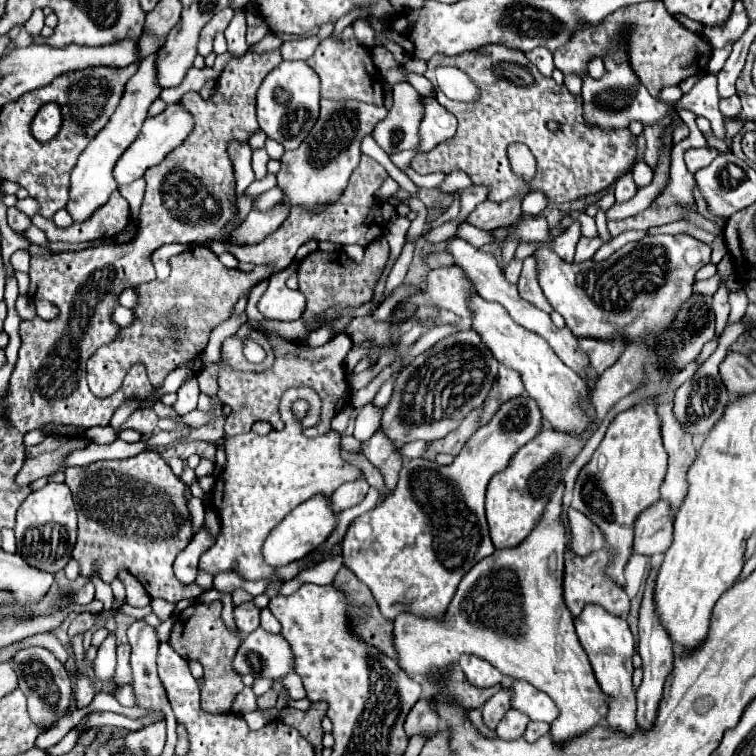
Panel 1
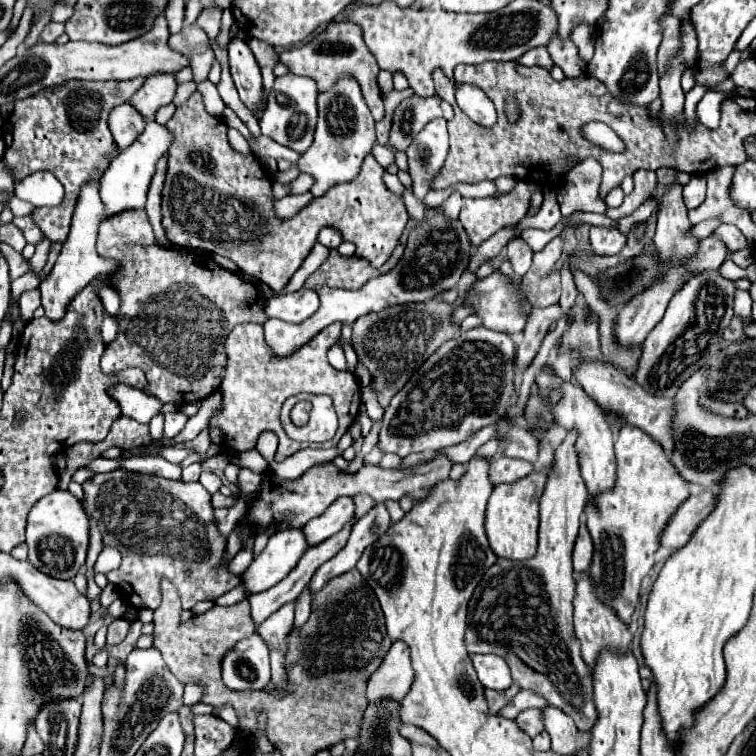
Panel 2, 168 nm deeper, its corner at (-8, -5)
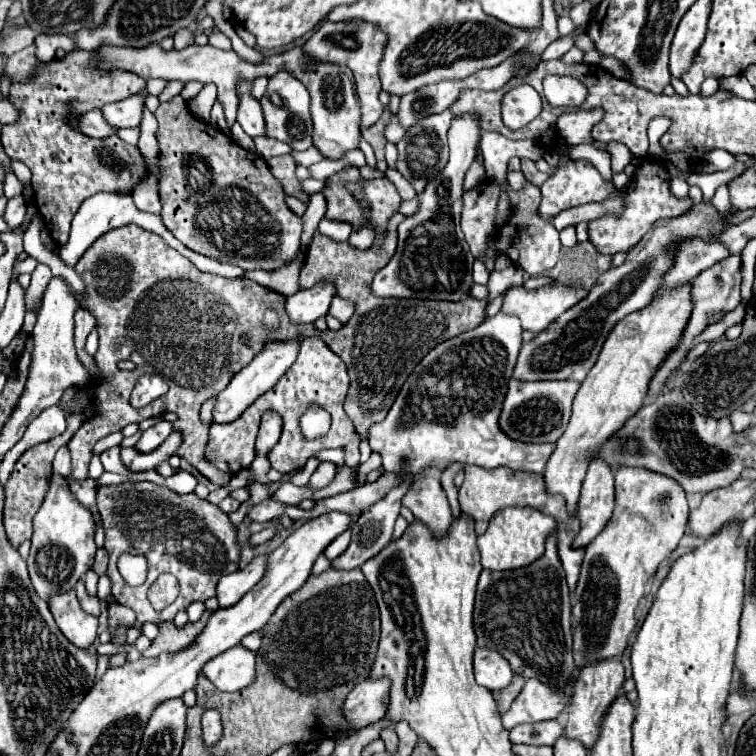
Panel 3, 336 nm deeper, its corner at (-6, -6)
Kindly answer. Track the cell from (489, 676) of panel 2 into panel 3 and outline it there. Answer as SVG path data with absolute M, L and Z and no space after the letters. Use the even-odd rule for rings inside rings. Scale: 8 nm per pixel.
M477 649L473 657L473 667L475 667L477 683L487 687L489 691L503 689L513 679L513 671L509 663L497 651L491 649Z

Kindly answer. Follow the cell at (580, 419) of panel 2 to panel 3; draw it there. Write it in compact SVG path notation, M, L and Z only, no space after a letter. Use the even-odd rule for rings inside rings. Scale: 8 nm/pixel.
M593 459L589 471L583 479L577 519L581 521L581 531L575 539L575 547L585 547L599 531L605 527L607 519L613 513L615 505L615 487L613 471L603 459Z

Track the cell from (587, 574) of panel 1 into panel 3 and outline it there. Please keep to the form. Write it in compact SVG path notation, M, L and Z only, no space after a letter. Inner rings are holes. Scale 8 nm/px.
M613 657L613 659L601 659L597 663L585 663L575 679L571 705L567 709L569 711L569 721L565 727L567 737L581 739L583 745L591 749L599 733L599 715L603 715L603 711L607 711L607 703L611 703L611 699L619 695L619 691L623 689L623 681L625 681L625 669L621 659Z

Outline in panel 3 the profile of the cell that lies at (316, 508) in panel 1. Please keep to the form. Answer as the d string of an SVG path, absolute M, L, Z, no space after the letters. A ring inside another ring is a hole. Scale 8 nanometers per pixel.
M261 553L245 569L239 569L231 575L223 575L223 579L219 579L217 585L219 607L231 607L241 597L245 597L263 579L267 571L267 559L269 553Z

